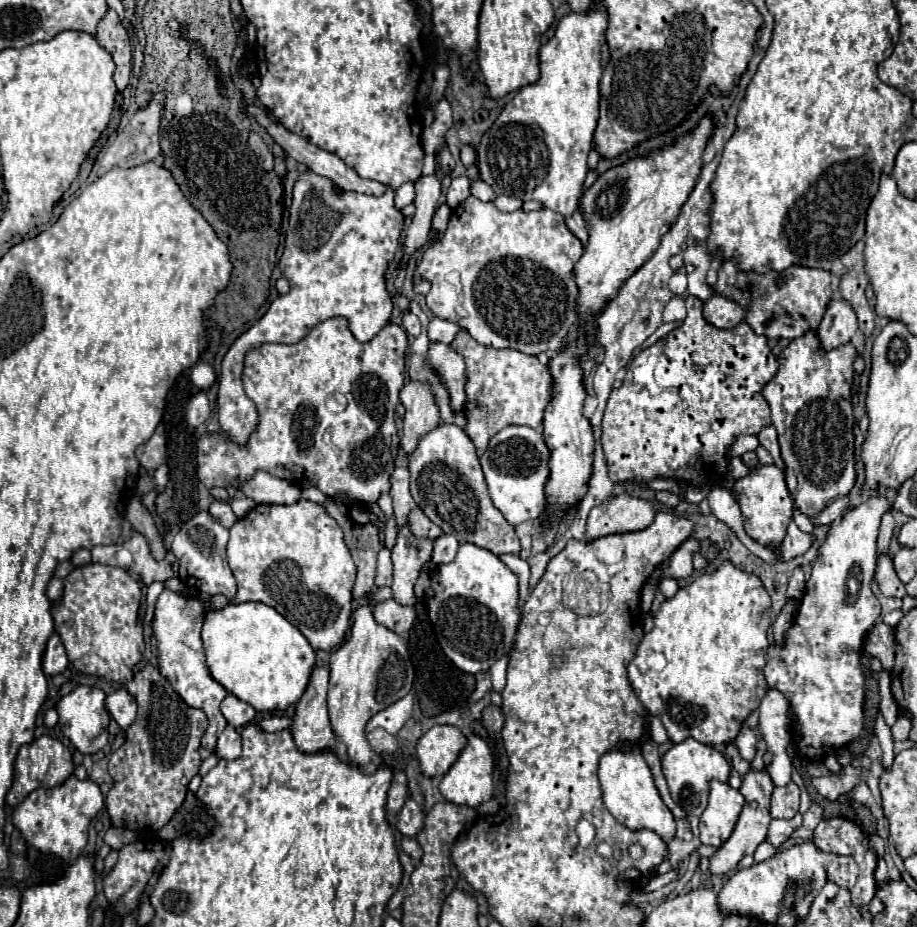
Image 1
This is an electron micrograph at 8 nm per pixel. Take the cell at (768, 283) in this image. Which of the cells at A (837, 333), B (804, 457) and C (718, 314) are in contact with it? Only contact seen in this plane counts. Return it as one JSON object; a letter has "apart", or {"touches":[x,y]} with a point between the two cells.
{"A":{"touches":[824,312]},"B":{"touches":[804,332]},"C":{"touches":[733,302]}}

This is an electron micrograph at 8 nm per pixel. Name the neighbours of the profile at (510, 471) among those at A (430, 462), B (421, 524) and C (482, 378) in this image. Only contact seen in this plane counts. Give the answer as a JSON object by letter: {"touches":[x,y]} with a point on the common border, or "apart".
{"A":{"touches":[491,498]},"B":"apart","C":{"touches":[503,428]}}

